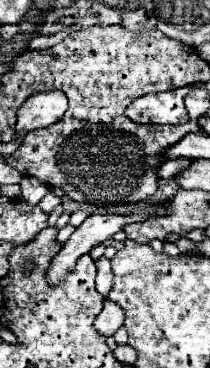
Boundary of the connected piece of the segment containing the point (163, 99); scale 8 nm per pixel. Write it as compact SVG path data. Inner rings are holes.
M189 87L149 93L127 105L125 115L139 125L165 125L165 123L187 123L189 115L183 105L183 97Z

